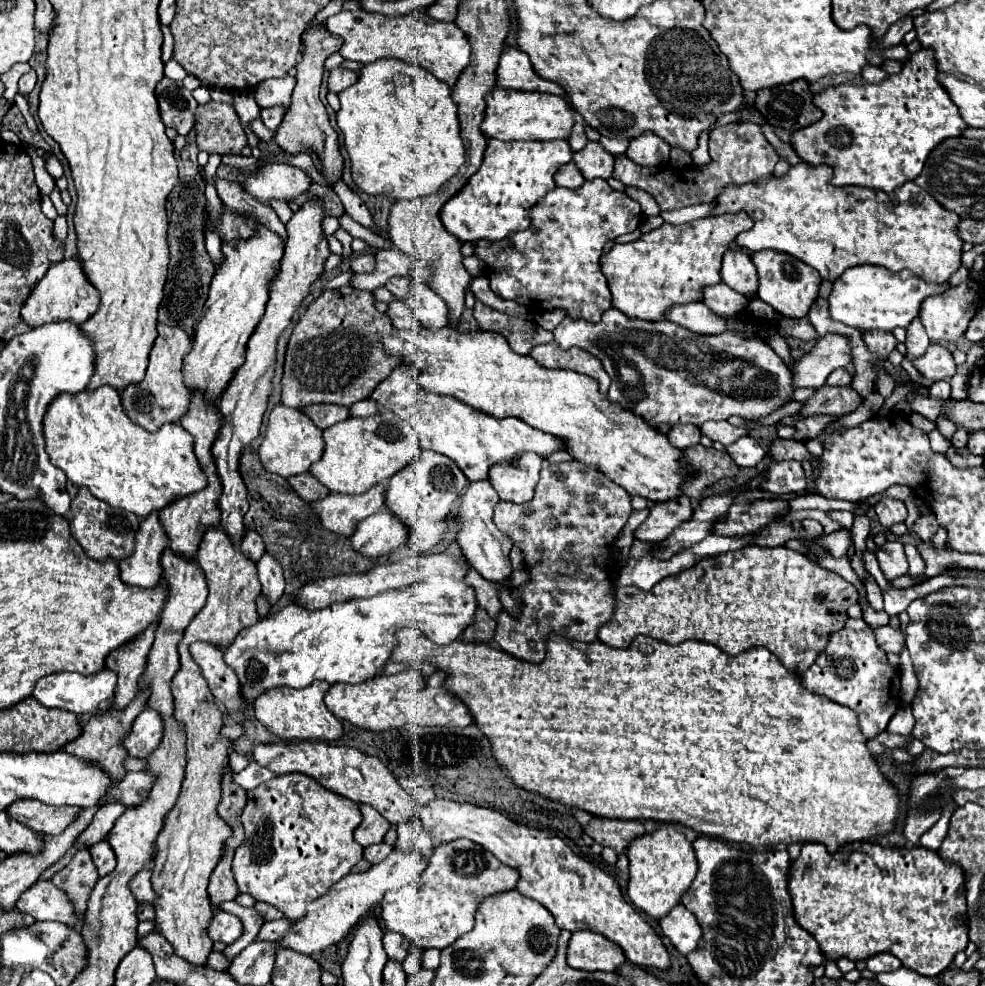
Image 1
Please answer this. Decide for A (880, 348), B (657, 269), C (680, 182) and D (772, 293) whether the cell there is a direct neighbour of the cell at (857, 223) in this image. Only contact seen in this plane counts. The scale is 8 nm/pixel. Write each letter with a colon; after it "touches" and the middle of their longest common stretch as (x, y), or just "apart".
A: apart
B: touches (735, 213)
C: touches (739, 183)
D: touches (792, 257)

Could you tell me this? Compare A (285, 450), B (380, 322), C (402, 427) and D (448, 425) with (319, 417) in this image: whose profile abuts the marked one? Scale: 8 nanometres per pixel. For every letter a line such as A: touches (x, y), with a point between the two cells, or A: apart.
A: touches (310, 420)
B: touches (324, 403)
C: touches (336, 422)
D: apart

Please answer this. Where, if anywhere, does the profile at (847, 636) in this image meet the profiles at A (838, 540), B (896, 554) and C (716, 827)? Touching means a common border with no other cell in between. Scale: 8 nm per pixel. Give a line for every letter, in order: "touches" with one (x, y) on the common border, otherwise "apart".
A: apart
B: apart
C: touches (839, 704)

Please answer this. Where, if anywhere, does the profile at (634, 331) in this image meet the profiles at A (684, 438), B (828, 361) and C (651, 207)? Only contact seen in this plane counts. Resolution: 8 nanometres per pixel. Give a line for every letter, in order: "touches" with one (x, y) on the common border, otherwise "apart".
A: touches (687, 423)
B: touches (791, 378)
C: apart

